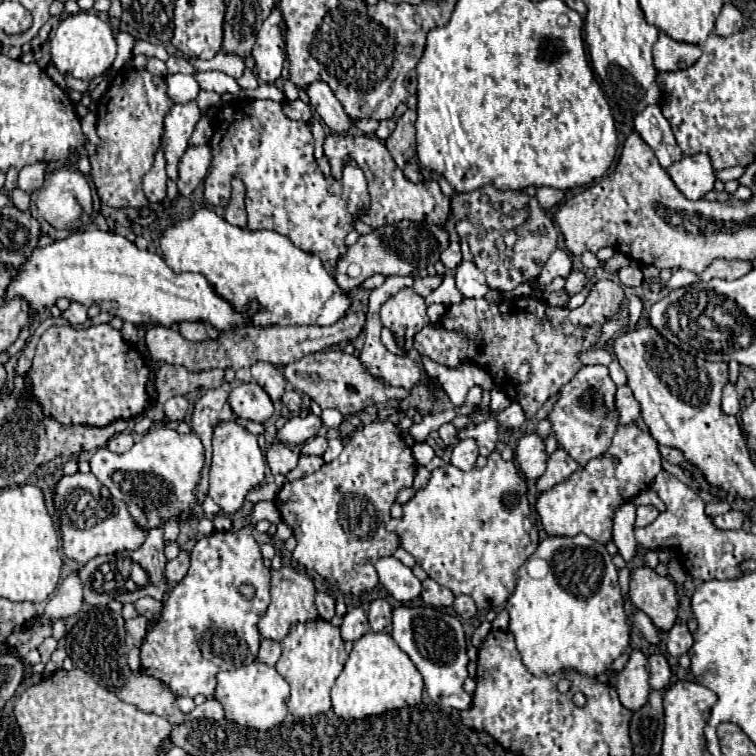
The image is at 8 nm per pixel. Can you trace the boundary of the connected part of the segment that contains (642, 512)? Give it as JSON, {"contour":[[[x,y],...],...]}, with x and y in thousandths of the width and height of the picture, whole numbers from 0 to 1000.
{"contour":[[[861,668],[843,671],[843,689],[840,689],[840,694],[858,694],[858,692],[864,692],[864,687],[869,681],[872,681],[872,676],[866,671],[861,671]]]}

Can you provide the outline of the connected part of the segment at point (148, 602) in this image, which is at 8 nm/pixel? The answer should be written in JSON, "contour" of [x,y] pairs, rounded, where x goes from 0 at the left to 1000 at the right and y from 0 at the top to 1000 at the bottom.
{"contour":[[[189,790],[189,792],[179,795],[176,800],[179,800],[181,811],[184,811],[184,813],[192,813],[194,819],[205,819],[205,816],[213,811],[213,803],[216,803],[213,795],[202,795],[200,790]]]}

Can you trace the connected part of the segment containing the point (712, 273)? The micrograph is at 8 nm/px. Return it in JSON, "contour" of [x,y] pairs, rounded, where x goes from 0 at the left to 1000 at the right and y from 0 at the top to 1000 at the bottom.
{"contour":[[[946,343],[930,361],[927,361],[927,369],[930,372],[938,372],[943,366],[951,366],[951,369],[962,369],[962,372],[970,372],[985,361],[993,358],[993,345],[959,345],[959,343]]]}

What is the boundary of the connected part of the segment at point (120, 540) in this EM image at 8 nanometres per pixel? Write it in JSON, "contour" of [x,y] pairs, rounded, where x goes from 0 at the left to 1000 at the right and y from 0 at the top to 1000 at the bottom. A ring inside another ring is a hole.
{"contour":[[[99,626],[83,631],[73,649],[73,673],[81,687],[83,729],[91,739],[115,745],[128,734],[160,731],[163,726],[179,729],[194,713],[194,700],[187,697],[171,679],[163,663],[149,660],[149,655],[128,636],[123,626]]]}

